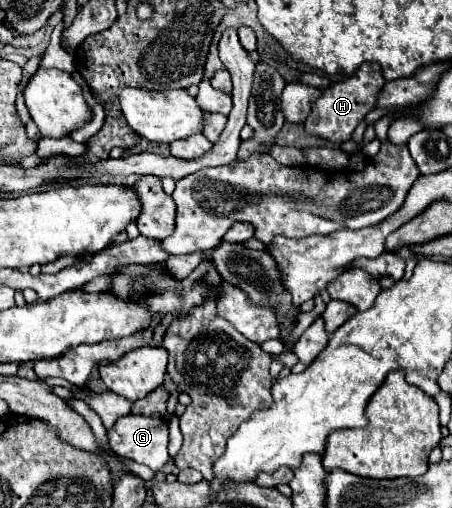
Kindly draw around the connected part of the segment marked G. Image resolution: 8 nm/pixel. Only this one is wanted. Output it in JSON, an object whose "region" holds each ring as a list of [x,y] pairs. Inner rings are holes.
{"region":[[[145,415],[119,417],[115,427],[107,431],[111,449],[135,463],[143,463],[155,471],[169,461],[169,431],[165,419]]]}

